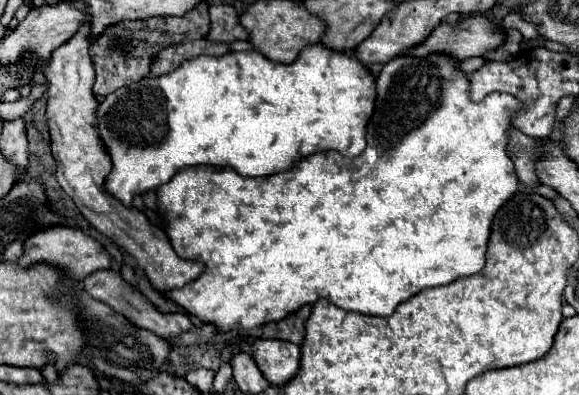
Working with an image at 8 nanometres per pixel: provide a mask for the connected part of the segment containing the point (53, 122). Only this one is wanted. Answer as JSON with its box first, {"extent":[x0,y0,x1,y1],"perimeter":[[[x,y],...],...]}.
{"extent":[43,26,205,294],"perimeter":[[[85,26],[79,28],[79,32],[73,36],[73,40],[69,40],[67,44],[55,48],[55,52],[51,54],[49,64],[43,68],[49,88],[47,88],[47,124],[49,124],[49,134],[51,134],[51,150],[53,150],[53,158],[57,162],[57,182],[61,184],[61,188],[71,196],[71,200],[77,204],[77,208],[81,210],[81,214],[91,222],[91,226],[95,226],[103,236],[111,238],[119,248],[123,248],[129,256],[135,258],[137,266],[147,274],[151,286],[165,294],[169,290],[175,288],[183,288],[185,284],[189,284],[191,280],[199,278],[205,270],[205,264],[201,262],[193,262],[193,260],[183,260],[175,254],[167,234],[163,232],[163,228],[155,226],[149,222],[149,218],[139,212],[137,208],[127,208],[123,206],[119,200],[113,200],[107,192],[103,192],[103,180],[111,170],[111,160],[103,148],[103,142],[99,140],[97,130],[93,128],[95,124],[95,108],[97,108],[97,100],[91,92],[93,82],[95,82],[95,70],[91,64],[91,56],[89,56],[89,30]]]}

